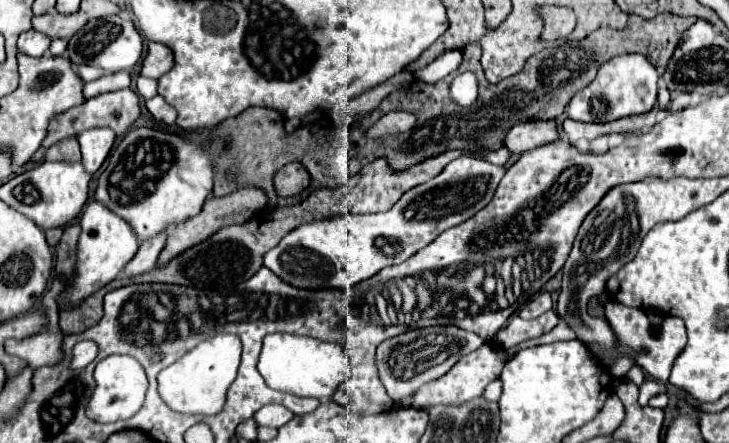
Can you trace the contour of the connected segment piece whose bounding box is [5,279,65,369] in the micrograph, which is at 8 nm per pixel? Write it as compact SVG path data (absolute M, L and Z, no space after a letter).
M55 279L49 293L43 297L43 305L47 307L49 315L49 325L41 335L27 337L25 341L7 341L5 349L11 355L17 355L29 363L31 369L39 369L43 365L57 365L63 361L63 351L61 351L61 329L59 329L59 315L57 315L57 303L55 297L63 289L63 281Z

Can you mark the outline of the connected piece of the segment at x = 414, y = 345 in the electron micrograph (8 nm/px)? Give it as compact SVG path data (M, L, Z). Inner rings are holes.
M455 325L413 329L413 331L401 333L397 337L385 339L377 347L377 353L375 353L377 373L383 379L387 395L393 401L401 401L403 397L413 395L421 385L435 381L437 377L443 377L459 361L461 355L479 349L483 343L485 341L479 335L457 329Z

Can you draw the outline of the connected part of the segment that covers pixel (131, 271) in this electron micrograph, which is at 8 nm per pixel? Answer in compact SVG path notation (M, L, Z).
M161 233L153 239L141 243L135 257L125 265L125 277L137 277L137 275L143 275L143 273L151 271L157 263L157 257L159 257L161 249L165 247L165 239L167 239L167 233Z

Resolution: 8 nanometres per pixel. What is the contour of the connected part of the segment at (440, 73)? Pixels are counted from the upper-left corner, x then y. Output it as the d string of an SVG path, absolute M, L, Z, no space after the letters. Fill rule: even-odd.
M447 51L439 55L433 63L429 63L425 69L419 69L417 77L425 83L437 83L439 79L457 71L459 65L461 65L461 51Z

